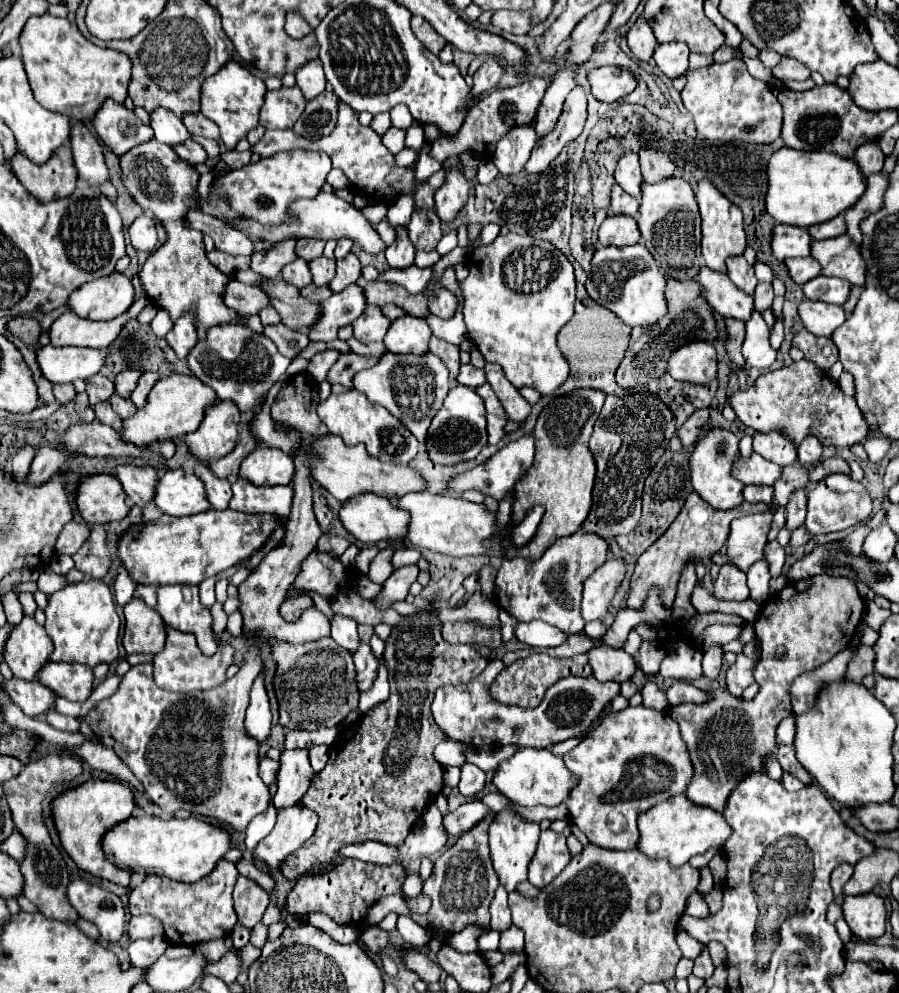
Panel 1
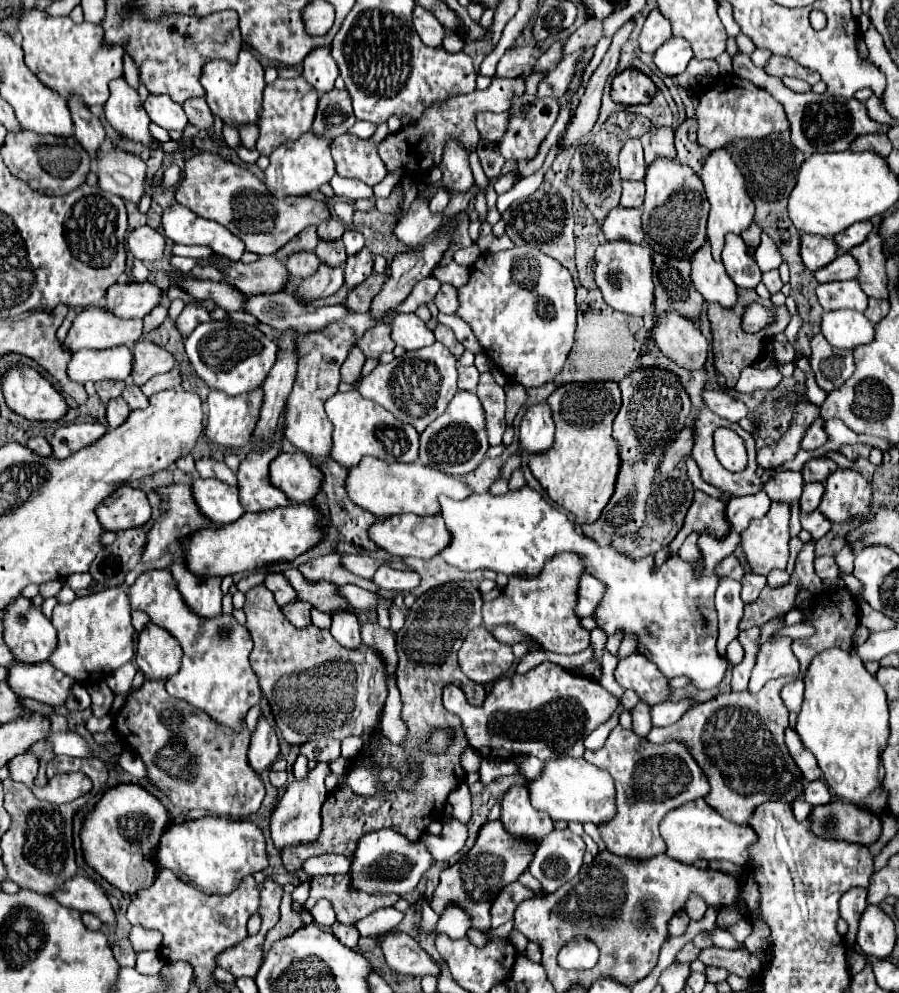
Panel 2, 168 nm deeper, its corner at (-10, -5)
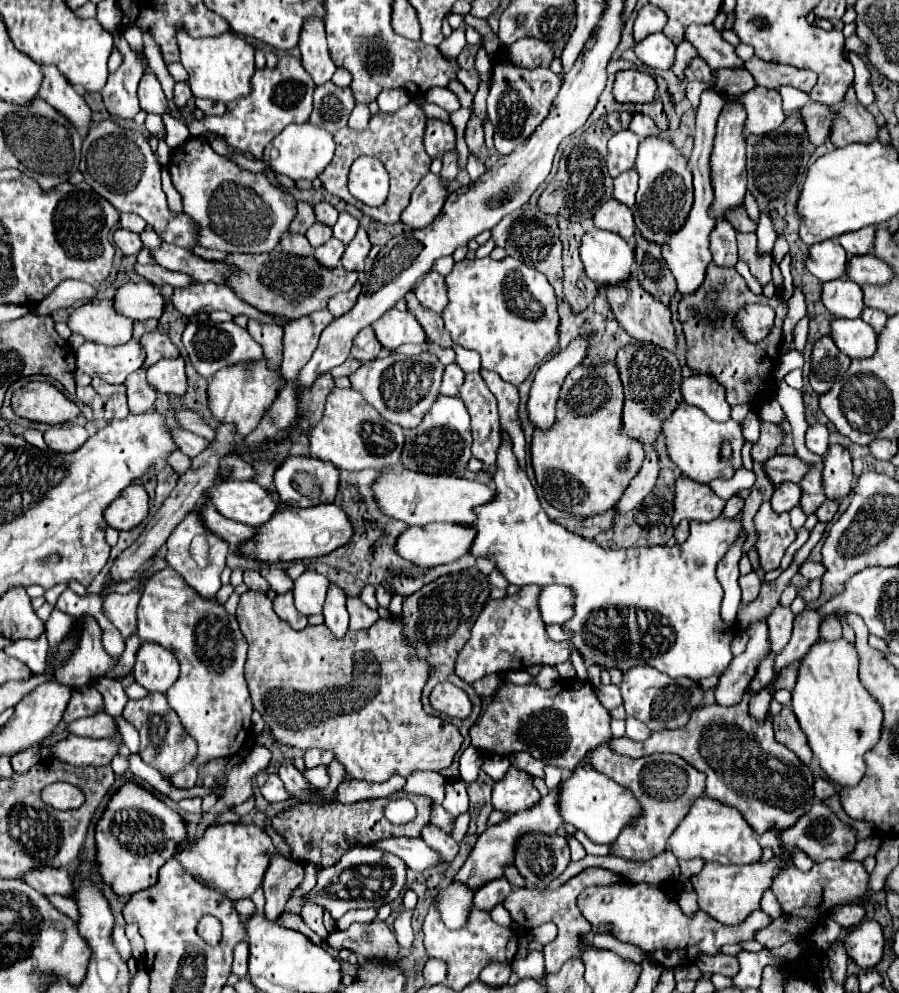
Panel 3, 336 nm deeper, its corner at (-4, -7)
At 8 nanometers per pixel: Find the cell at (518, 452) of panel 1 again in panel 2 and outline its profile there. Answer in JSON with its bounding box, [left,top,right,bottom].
[520,401,554,453]

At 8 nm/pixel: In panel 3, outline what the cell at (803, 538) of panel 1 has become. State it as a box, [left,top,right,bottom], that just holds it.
[814,499,838,523]

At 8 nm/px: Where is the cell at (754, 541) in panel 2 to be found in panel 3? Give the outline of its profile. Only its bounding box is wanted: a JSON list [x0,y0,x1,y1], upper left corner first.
[754,501,796,573]

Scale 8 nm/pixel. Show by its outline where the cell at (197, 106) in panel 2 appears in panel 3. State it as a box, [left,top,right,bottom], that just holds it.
[174,83,192,109]

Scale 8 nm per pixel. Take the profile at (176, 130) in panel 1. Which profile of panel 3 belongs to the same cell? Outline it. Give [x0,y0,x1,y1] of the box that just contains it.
[138,73,168,115]

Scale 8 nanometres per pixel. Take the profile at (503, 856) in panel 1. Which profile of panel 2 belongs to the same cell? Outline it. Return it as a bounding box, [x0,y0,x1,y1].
[500,785,554,839]

